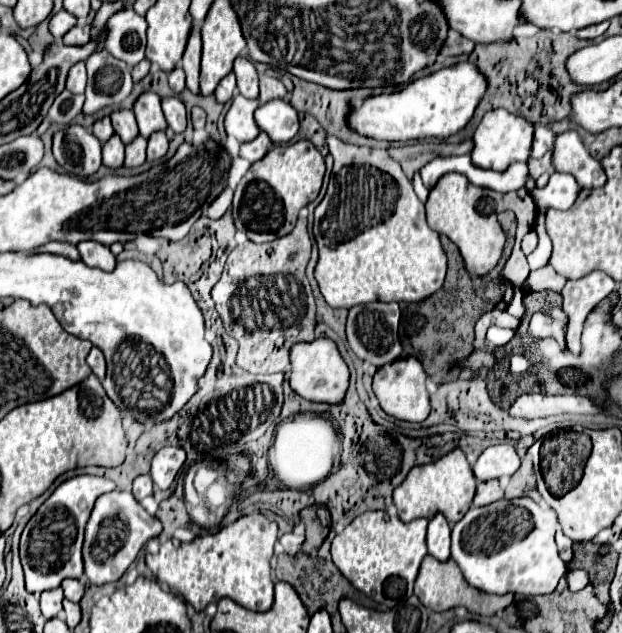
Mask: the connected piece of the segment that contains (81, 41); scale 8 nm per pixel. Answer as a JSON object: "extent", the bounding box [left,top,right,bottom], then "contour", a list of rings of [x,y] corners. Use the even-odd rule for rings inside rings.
{"extent":[64,23,90,45],"contour":[[[80,23],[76,27],[72,27],[66,35],[64,35],[64,45],[86,45],[86,41],[90,41],[90,25]]]}

